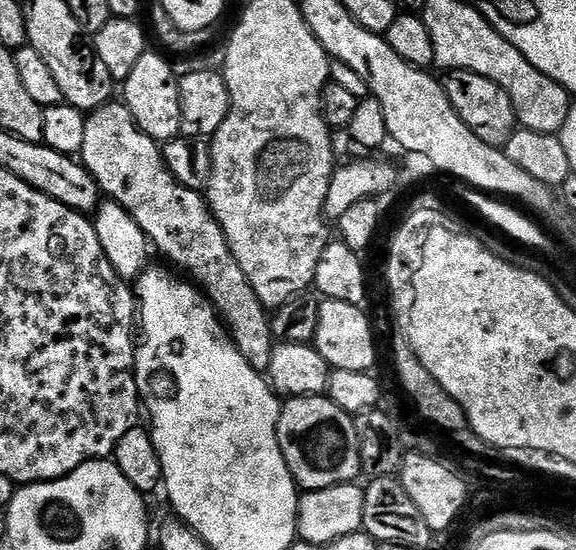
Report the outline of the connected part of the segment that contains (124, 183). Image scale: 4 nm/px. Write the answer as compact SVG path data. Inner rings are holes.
M122 102L102 104L82 121L81 124L81 163L89 170L89 174L99 184L99 191L104 197L116 200L141 226L148 241L153 245L154 251L168 256L176 269L184 268L190 279L201 289L204 296L210 300L220 320L223 321L235 348L261 374L266 373L271 361L273 337L271 335L271 321L268 309L257 298L245 270L235 261L231 253L229 242L217 222L217 218L207 205L204 193L194 188L186 188L167 168L163 161L160 145L149 134L145 134L135 124L133 114L127 105Z

